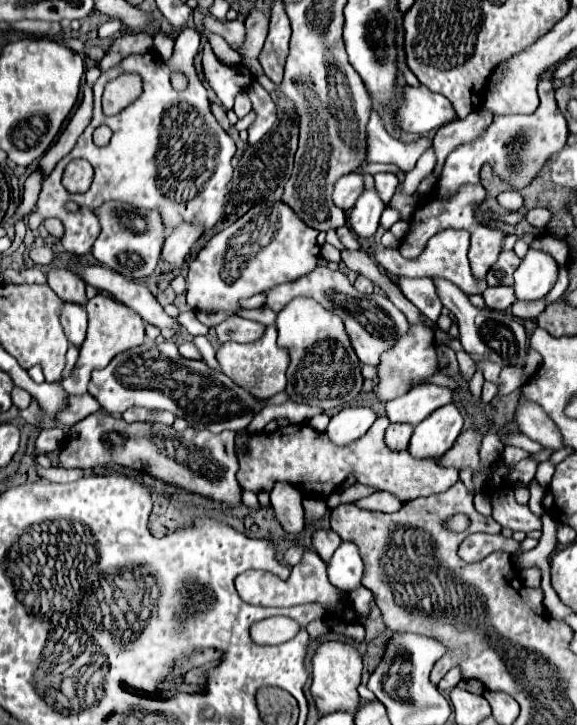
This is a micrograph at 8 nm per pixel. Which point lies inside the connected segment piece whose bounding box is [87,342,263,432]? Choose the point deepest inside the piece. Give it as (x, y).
(156, 376)

